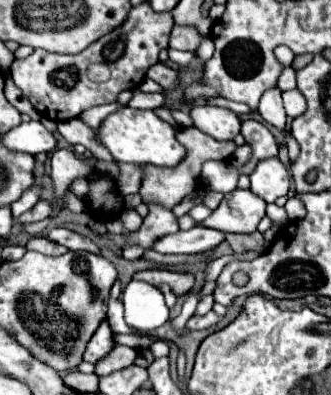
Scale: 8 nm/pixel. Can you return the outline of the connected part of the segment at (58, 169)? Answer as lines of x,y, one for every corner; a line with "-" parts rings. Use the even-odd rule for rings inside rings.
55,149
51,153
51,177
53,177
53,183
55,183
53,203
55,205
59,203
59,199
65,193
65,189
75,181
75,177
89,175
91,171
93,171
93,167
87,165
85,161
77,159
73,151
69,151
69,149

